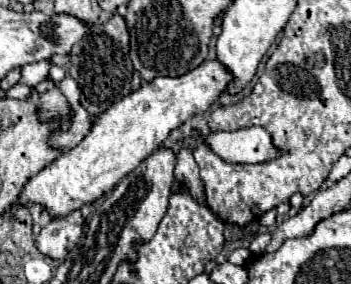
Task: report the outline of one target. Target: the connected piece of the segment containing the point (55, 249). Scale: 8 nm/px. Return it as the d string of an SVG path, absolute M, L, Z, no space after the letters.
M74 210L62 218L52 218L52 222L40 230L36 248L52 260L64 260L68 252L80 242L82 226L84 218L80 210Z

